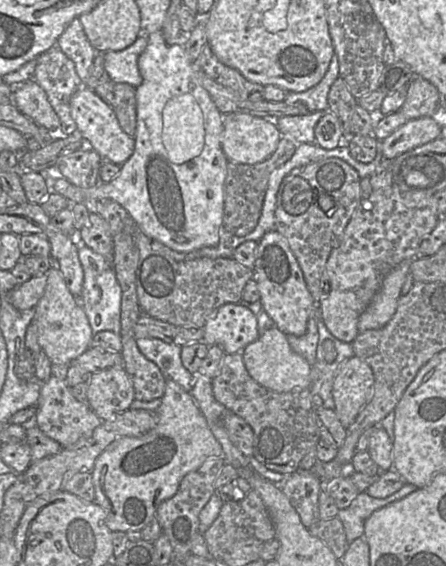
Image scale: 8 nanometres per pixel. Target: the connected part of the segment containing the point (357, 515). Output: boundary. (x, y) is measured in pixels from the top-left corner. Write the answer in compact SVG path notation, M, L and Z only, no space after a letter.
M405 484L386 498L374 498L366 492L360 492L347 508L340 509L337 514L344 526L348 544L364 536L365 522L374 511L403 499L417 489L414 485Z

